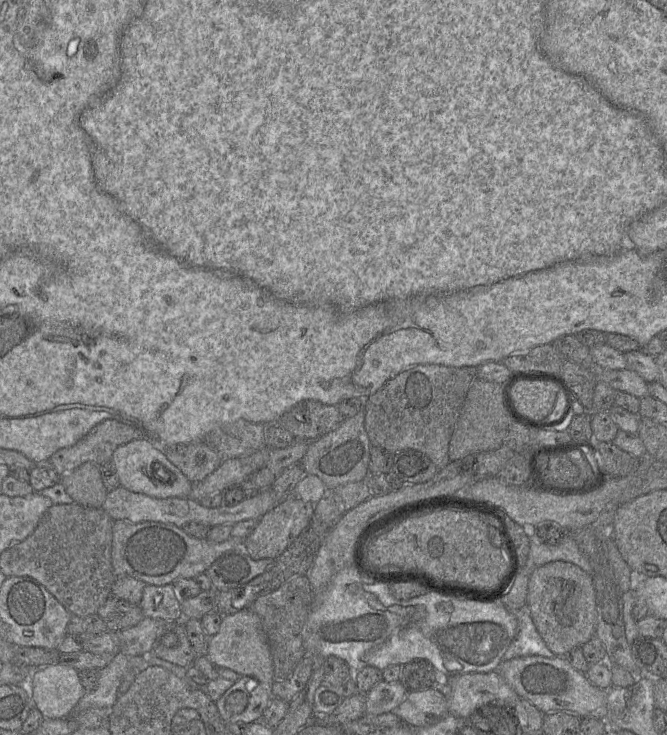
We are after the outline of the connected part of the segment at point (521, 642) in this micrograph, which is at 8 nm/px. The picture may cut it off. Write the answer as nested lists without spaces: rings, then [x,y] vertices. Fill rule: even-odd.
[[[527,605],[520,611],[512,613],[516,614],[518,628],[515,638],[503,655],[503,661],[535,655],[546,658],[556,657],[556,655],[548,649],[539,635]]]

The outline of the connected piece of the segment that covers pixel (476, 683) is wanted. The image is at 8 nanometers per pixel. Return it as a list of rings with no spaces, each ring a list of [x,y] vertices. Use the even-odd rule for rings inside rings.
[[[497,671],[456,675],[448,679],[440,678],[440,684],[434,687],[444,690],[448,712],[458,718],[468,719],[475,710],[492,701],[517,702],[520,699]]]

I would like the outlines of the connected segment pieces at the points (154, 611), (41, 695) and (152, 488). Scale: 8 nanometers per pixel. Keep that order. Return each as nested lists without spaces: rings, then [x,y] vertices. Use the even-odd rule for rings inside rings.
[[[146,584],[140,602],[144,617],[179,623],[183,619],[180,603],[170,584]]]
[[[58,662],[35,669],[29,690],[35,708],[46,719],[70,717],[86,693],[79,672]]]
[[[145,437],[119,446],[113,453],[111,462],[116,469],[119,483],[132,492],[153,498],[188,498],[192,483],[164,455],[163,448]]]

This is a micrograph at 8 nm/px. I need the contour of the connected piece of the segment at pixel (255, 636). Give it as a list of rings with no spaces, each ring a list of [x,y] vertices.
[[[249,607],[221,618],[219,631],[209,637],[205,657],[216,667],[228,668],[239,676],[256,679],[261,685],[273,683],[273,661],[259,616]]]

